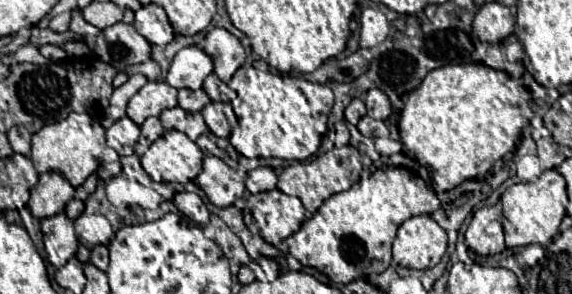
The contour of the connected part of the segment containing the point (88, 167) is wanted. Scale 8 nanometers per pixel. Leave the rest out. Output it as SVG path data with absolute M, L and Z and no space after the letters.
M70 112L68 118L64 118L60 122L54 122L54 124L46 124L36 134L32 134L32 154L30 154L30 158L34 162L34 168L40 174L48 172L48 170L60 172L76 188L76 186L84 184L84 180L98 168L102 152L106 148L105 137L106 130L100 121L94 119L88 113Z

